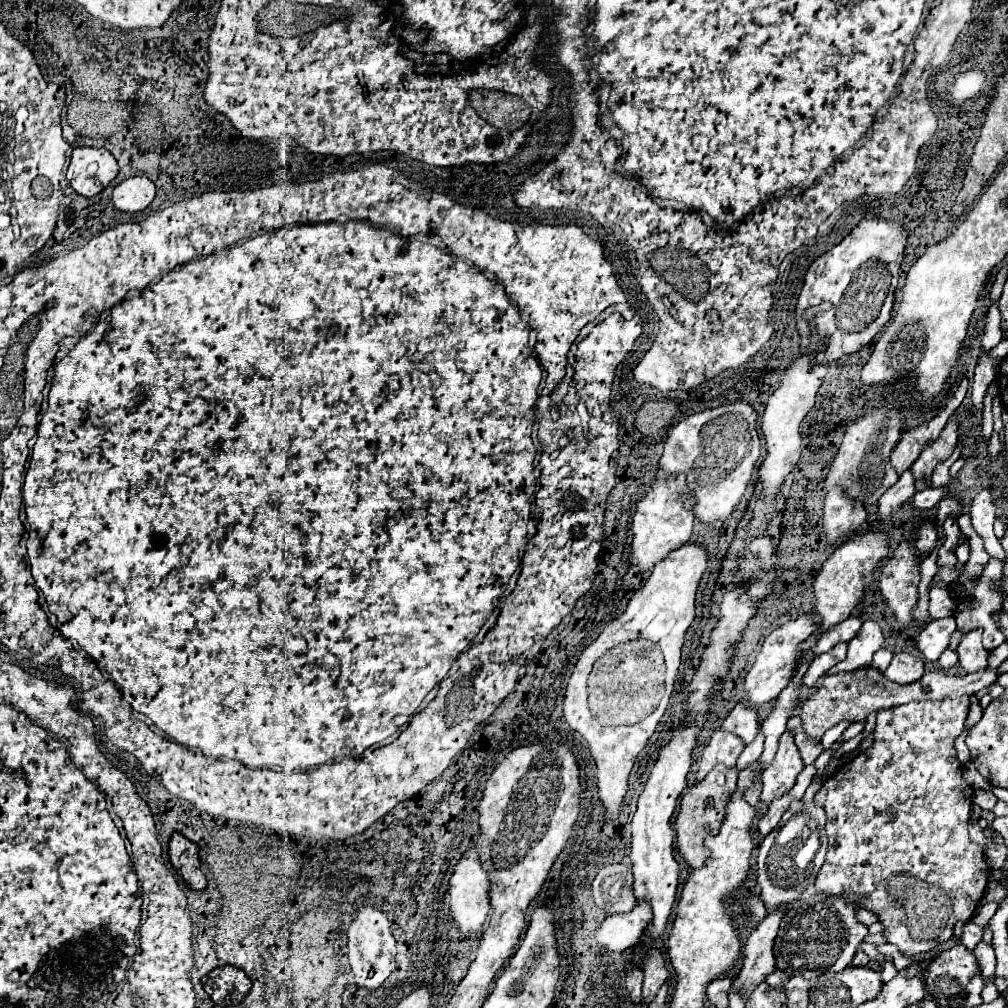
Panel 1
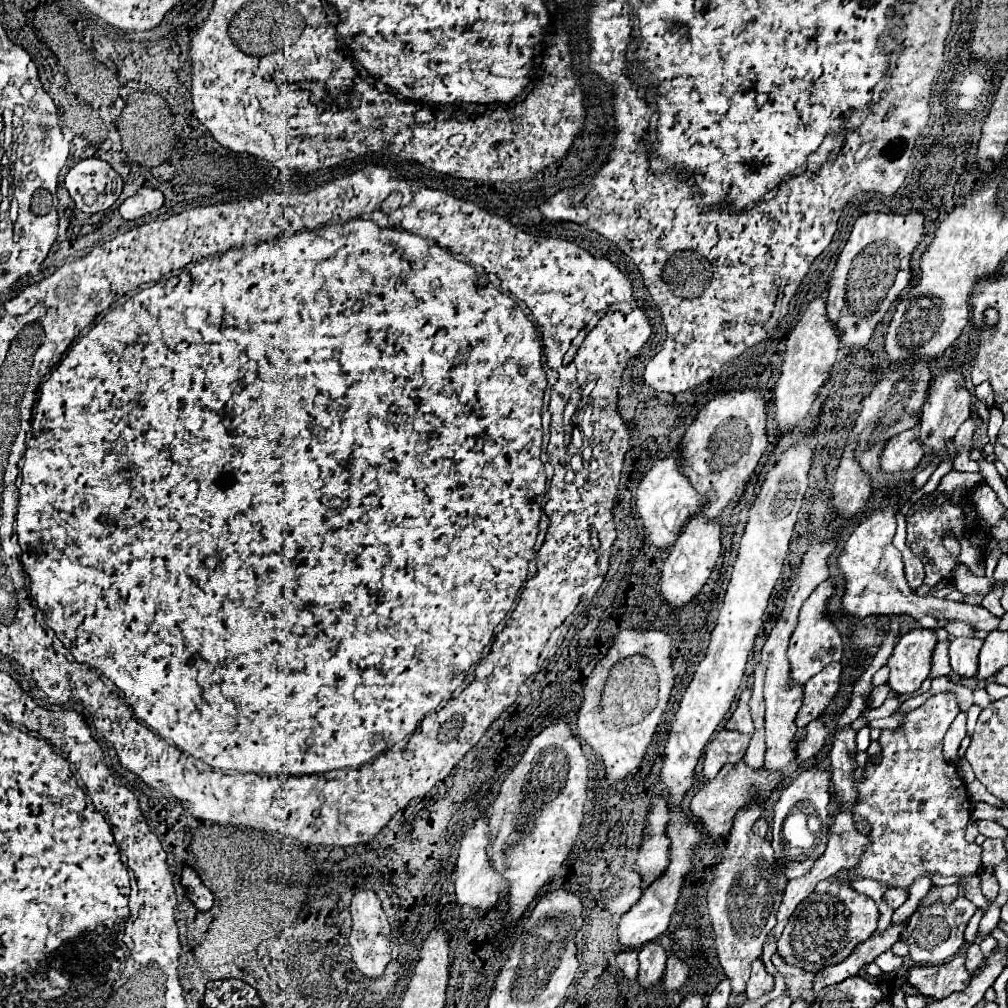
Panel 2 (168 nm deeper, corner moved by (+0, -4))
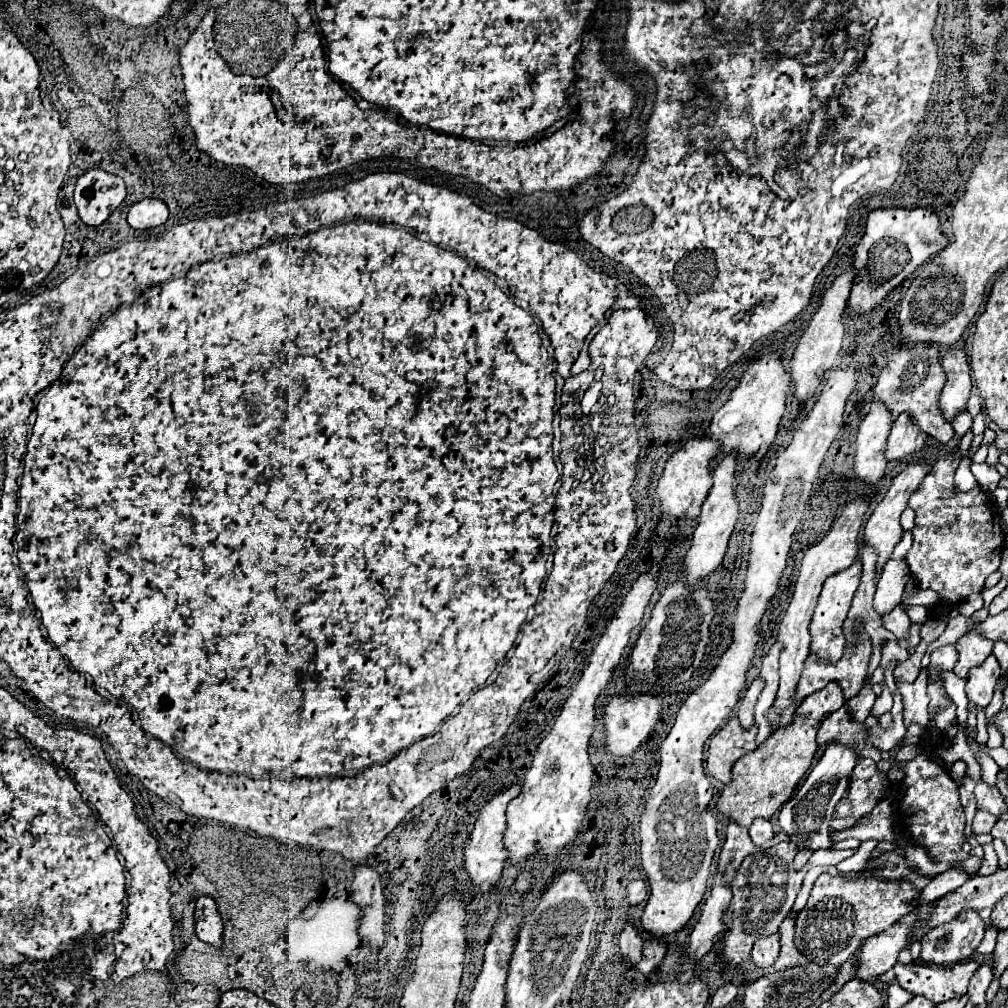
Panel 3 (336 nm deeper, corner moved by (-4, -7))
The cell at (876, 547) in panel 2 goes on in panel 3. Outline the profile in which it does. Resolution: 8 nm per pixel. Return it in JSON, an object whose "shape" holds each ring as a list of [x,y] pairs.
{"shape":[[[919,461],[919,463],[907,465],[907,467],[893,479],[893,483],[891,483],[889,491],[885,493],[883,501],[875,507],[873,515],[869,517],[869,521],[867,521],[867,525],[865,525],[865,543],[871,545],[871,547],[875,547],[875,551],[879,553],[879,563],[877,563],[877,567],[883,567],[883,565],[887,563],[887,559],[889,559],[893,547],[901,541],[901,533],[903,533],[903,531],[901,531],[901,525],[899,525],[899,517],[901,517],[901,513],[907,509],[907,499],[911,497],[911,493],[915,491],[915,487],[919,487],[919,483],[925,479],[925,475],[927,475],[929,471],[931,471],[931,463],[927,463],[927,461]]]}

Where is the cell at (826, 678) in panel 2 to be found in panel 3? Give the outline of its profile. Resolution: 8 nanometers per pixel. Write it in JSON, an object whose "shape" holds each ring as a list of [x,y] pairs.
{"shape":[[[829,683],[815,695],[809,695],[793,713],[793,719],[785,729],[771,733],[769,739],[763,741],[753,753],[743,755],[735,763],[733,781],[725,785],[717,801],[717,809],[743,827],[749,827],[757,817],[771,819],[773,813],[791,799],[797,783],[807,773],[817,751],[817,731],[821,727],[821,721],[841,709],[843,703],[845,699],[839,691],[839,683]]]}

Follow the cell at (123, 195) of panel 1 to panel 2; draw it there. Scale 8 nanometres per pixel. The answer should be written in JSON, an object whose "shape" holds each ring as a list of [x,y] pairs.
{"shape":[[[141,188],[137,190],[137,194],[129,196],[127,200],[121,202],[119,206],[119,212],[125,220],[137,220],[145,214],[151,214],[153,210],[161,208],[163,206],[163,194],[155,188]]]}

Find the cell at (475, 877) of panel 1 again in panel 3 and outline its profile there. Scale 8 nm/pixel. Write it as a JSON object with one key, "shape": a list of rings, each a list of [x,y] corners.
{"shape":[[[515,783],[509,789],[505,789],[499,795],[495,795],[491,801],[487,801],[485,807],[479,811],[479,817],[475,821],[475,829],[473,829],[471,839],[469,839],[469,845],[465,849],[465,869],[467,869],[471,881],[477,887],[481,883],[495,885],[499,881],[499,877],[501,877],[501,869],[503,869],[503,863],[507,859],[507,849],[503,847],[503,831],[507,829],[505,809],[507,809],[509,801],[519,795],[519,791],[521,791],[521,785]]]}

